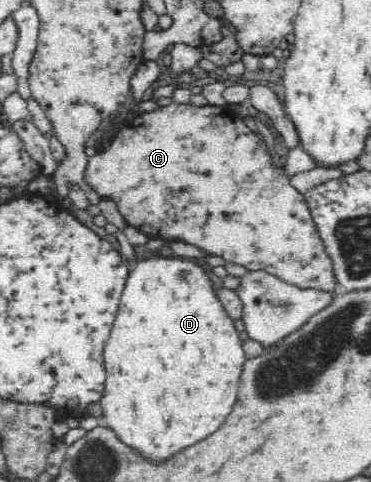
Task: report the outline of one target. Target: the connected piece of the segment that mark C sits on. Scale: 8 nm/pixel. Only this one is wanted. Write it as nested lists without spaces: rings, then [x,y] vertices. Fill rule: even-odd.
[[[170,104],[161,106],[151,113],[137,113],[135,116],[130,116],[125,122],[125,127],[121,127],[117,139],[111,143],[111,149],[103,155],[96,154],[90,157],[86,178],[100,196],[111,196],[117,202],[119,211],[129,226],[146,233],[149,238],[185,241],[185,243],[196,245],[210,255],[222,257],[226,262],[231,261],[231,263],[243,265],[250,271],[269,273],[299,289],[314,289],[321,292],[335,291],[336,285],[332,281],[330,261],[324,255],[323,248],[320,247],[320,240],[316,239],[315,228],[303,195],[289,184],[285,170],[273,165],[261,136],[253,133],[245,124],[243,117],[228,109],[227,106]]]

